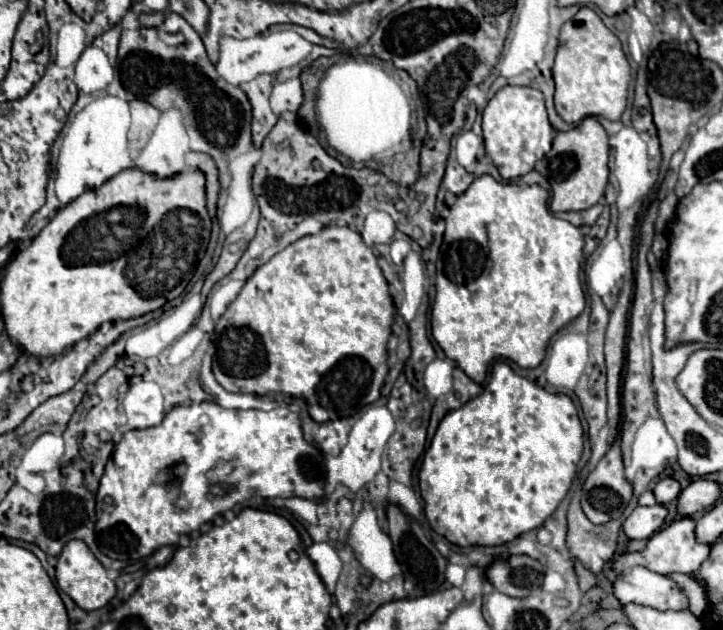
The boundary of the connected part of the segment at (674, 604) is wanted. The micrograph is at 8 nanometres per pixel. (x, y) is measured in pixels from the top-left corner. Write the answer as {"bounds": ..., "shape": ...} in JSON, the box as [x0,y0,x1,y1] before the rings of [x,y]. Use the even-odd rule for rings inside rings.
{"bounds":[612,566,688,610],"shape":[[[634,566],[628,574],[618,574],[612,582],[612,592],[620,604],[634,602],[656,610],[688,608],[688,596],[678,584],[644,566]]]}

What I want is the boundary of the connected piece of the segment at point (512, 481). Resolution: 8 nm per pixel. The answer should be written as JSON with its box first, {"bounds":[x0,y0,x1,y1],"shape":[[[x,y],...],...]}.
{"bounds":[420,362,584,546],"shape":[[[496,362],[492,366],[492,374],[490,374],[490,382],[488,386],[472,400],[468,400],[462,408],[452,410],[444,416],[444,420],[440,422],[430,448],[425,451],[424,462],[420,468],[420,492],[424,498],[424,514],[430,522],[430,526],[434,528],[434,532],[438,532],[440,536],[444,536],[446,540],[450,540],[456,546],[500,546],[506,544],[510,540],[514,540],[516,536],[530,532],[538,526],[542,526],[542,522],[556,510],[556,506],[562,502],[562,498],[566,496],[574,476],[576,476],[576,466],[580,462],[582,456],[582,442],[584,442],[584,430],[578,418],[578,410],[572,402],[570,396],[566,394],[550,394],[548,390],[544,390],[542,386],[518,376],[508,364],[504,362]]]}

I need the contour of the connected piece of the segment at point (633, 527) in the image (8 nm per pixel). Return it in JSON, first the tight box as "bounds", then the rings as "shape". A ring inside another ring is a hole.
{"bounds":[622,504,668,540],"shape":[[[660,504],[654,506],[636,506],[634,512],[624,520],[622,530],[630,540],[648,540],[656,534],[666,518],[668,510]]]}

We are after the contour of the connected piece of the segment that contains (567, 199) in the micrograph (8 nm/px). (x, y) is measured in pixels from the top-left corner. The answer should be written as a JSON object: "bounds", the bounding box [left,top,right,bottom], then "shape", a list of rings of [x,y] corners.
{"bounds":[548,118,608,210],"shape":[[[584,118],[576,128],[568,132],[558,132],[552,140],[552,150],[548,154],[548,182],[552,188],[550,210],[586,210],[604,196],[608,184],[608,134],[596,118]]]}

